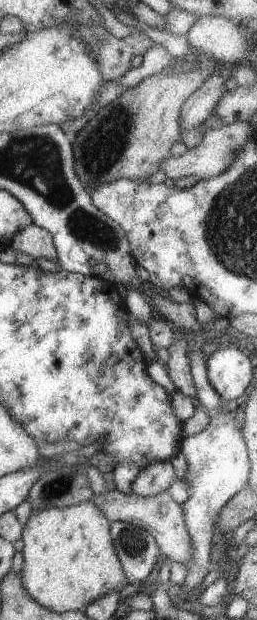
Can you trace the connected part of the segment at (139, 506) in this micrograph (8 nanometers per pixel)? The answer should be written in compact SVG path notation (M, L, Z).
M116 488L112 491L94 494L88 501L92 502L111 522L128 522L152 534L162 555L172 561L179 561L186 567L191 562L192 546L184 521L182 506L168 494L162 492L157 496L139 496L125 494Z

